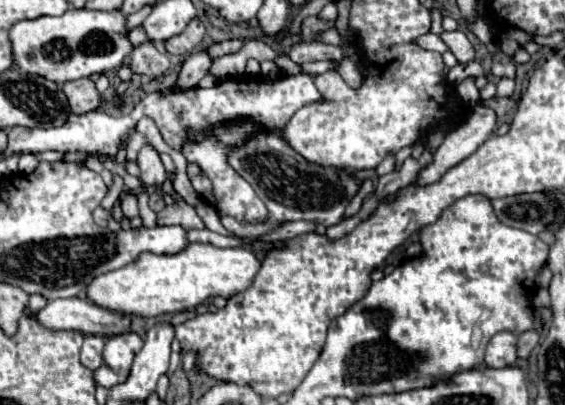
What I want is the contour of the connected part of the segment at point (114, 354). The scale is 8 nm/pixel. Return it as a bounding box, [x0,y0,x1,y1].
[103,332,143,376]

